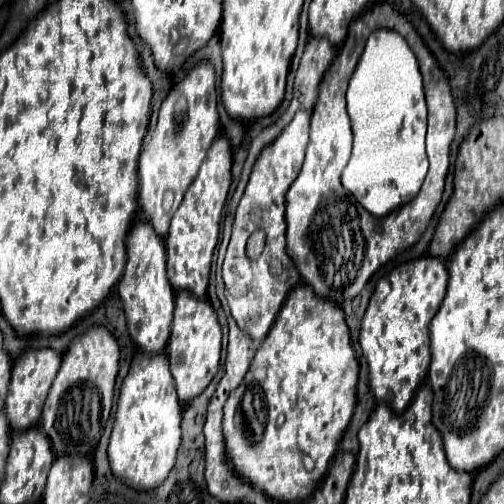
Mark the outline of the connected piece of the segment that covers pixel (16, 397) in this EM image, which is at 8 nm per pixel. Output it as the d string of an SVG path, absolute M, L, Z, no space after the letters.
M50 348L26 350L14 362L10 390L8 390L8 398L6 398L6 416L8 416L10 426L14 430L26 430L26 428L38 424L40 414L42 414L42 406L44 406L44 400L46 400L46 394L48 394L48 390L52 386L52 380L58 374L60 362L62 362L60 354L50 350Z

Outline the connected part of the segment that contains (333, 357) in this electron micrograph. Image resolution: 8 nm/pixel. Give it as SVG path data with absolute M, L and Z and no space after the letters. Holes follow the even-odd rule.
M298 284L298 286L294 286L294 288L288 292L288 298L284 300L282 308L280 308L280 312L278 312L278 316L276 316L276 320L274 320L270 332L268 332L268 336L266 336L264 342L260 344L260 348L258 348L258 352L256 352L256 356L254 356L254 360L252 360L252 364L250 364L250 370L248 370L244 382L246 382L246 384L238 386L238 388L230 394L230 398L228 398L226 406L224 406L224 422L222 422L224 440L226 440L226 448L228 448L228 458L230 458L232 466L234 466L234 470L236 470L240 476L244 476L250 484L254 484L258 490L262 490L264 494L268 494L268 496L274 498L274 500L280 500L280 502L300 502L300 500L308 498L308 494L314 492L314 488L318 486L318 482L320 482L322 476L326 474L328 462L330 462L330 458L334 456L334 452L336 452L336 448L338 448L338 442L340 442L340 438L342 438L342 434L344 434L344 430L346 430L346 426L348 426L348 422L350 422L350 418L352 418L352 414L354 414L354 406L356 406L358 360L356 360L354 350L352 350L352 346L350 346L350 332L348 332L348 326L346 326L346 322L344 322L344 312L342 312L338 306L334 306L332 302L324 302L324 298L316 298L316 294L312 292L312 288L310 288L308 284ZM280 414L286 416L286 420L284 420L282 426L276 424L276 418L278 418ZM300 450L306 452L306 454L316 462L314 472L308 472L308 470L304 468L304 464L302 464L302 460L300 460L300 456L298 456Z

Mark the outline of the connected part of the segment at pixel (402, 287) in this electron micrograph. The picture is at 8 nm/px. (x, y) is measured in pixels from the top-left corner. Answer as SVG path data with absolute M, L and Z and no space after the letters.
M422 256L402 264L386 278L378 282L360 328L360 346L370 370L372 392L378 400L402 412L412 402L420 380L428 372L430 364L430 338L428 326L434 318L440 302L444 300L448 284L446 266L434 256Z

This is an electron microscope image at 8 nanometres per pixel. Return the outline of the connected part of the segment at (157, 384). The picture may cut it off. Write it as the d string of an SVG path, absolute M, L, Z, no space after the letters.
M164 352L134 356L128 376L120 388L108 446L112 472L136 490L150 490L160 486L176 462L176 452L180 446L180 414L182 406L176 398L168 356Z

